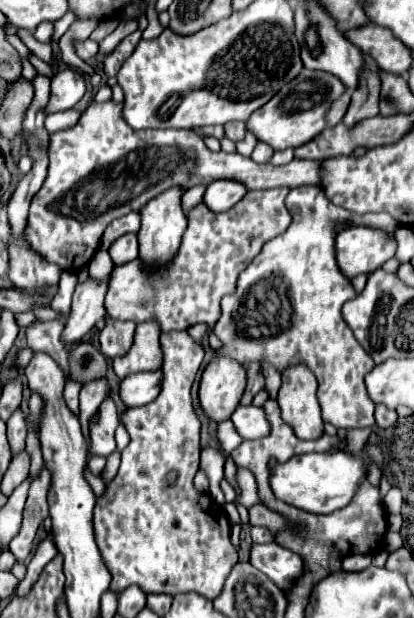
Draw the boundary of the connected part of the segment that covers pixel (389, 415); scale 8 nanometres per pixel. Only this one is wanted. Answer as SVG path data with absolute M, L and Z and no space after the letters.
M376 406L374 418L376 418L376 426L378 426L378 428L382 428L382 430L386 430L386 428L394 426L394 424L396 424L396 420L398 420L396 412L394 412L394 410L388 410L386 406Z

